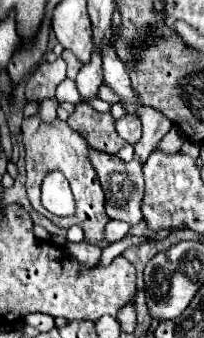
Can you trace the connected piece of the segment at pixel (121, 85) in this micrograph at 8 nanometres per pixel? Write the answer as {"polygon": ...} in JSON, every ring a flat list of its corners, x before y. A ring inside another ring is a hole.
{"polygon":[[112,46,102,48,102,62,104,62,102,64,104,66,104,84,122,96,122,100,126,102,124,108,128,114,136,114,136,106,140,106,140,102,136,100,134,90,130,88,130,76,126,72,124,64,118,60]]}

